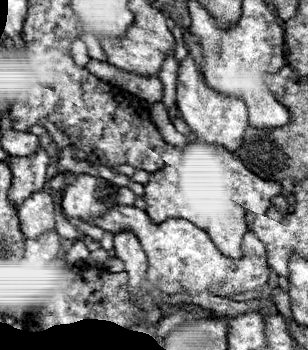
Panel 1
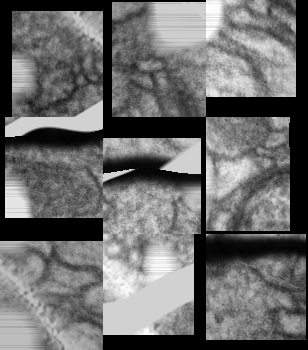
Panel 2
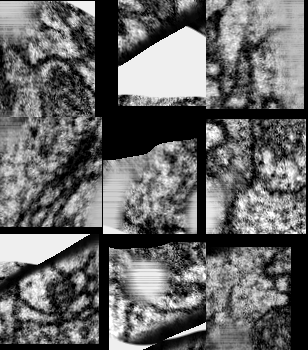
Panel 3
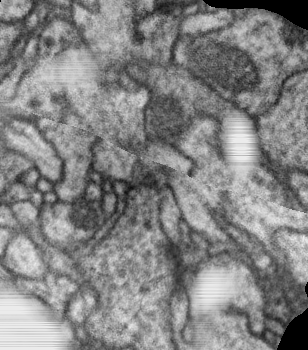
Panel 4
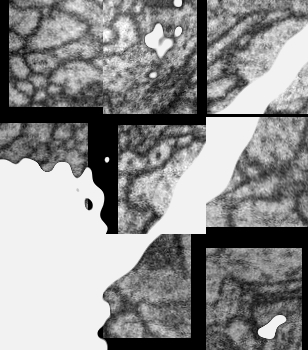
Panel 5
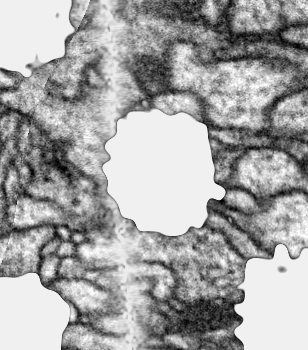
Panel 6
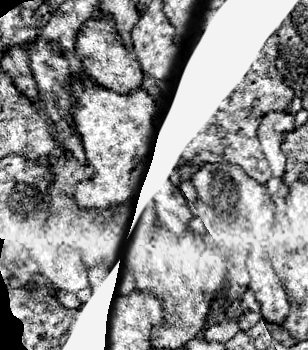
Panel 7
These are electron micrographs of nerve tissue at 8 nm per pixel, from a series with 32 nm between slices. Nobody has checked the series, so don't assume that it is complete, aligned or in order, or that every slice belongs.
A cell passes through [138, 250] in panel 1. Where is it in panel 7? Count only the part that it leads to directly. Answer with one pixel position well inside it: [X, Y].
[265, 285]

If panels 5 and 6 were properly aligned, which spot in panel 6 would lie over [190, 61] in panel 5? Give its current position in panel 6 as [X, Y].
[233, 236]

